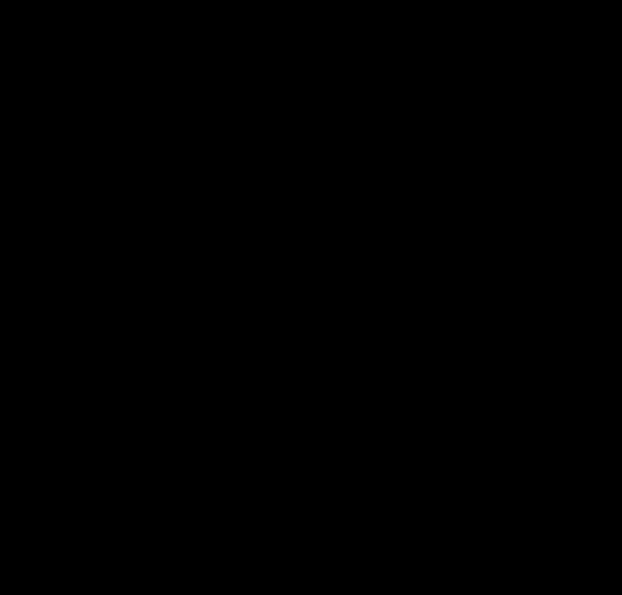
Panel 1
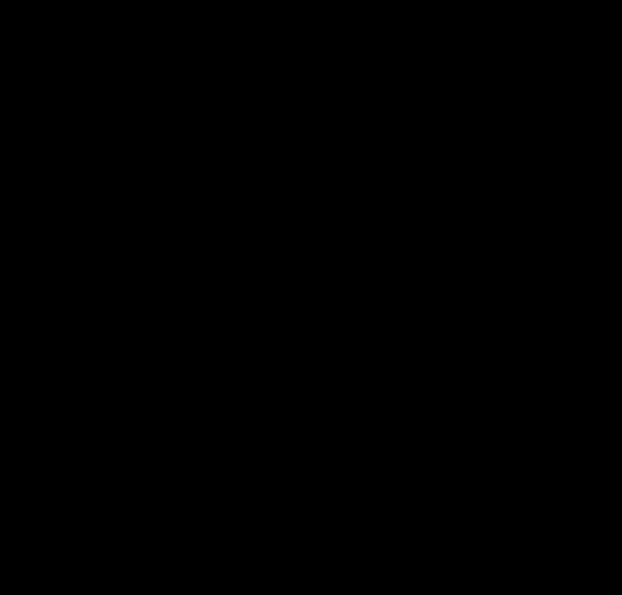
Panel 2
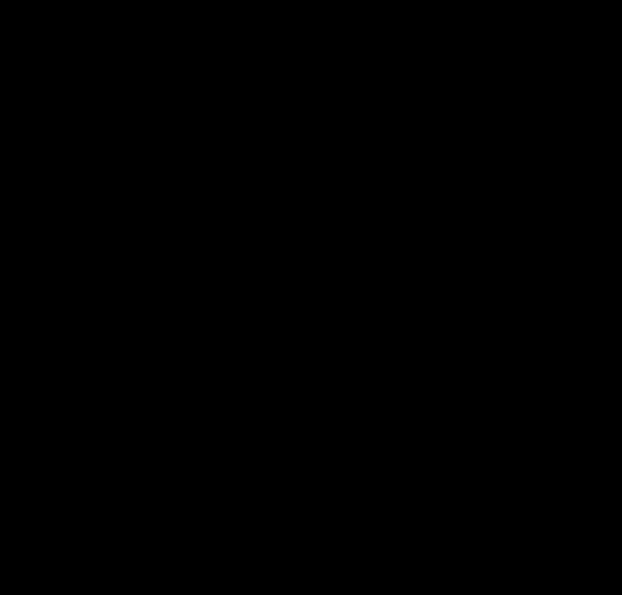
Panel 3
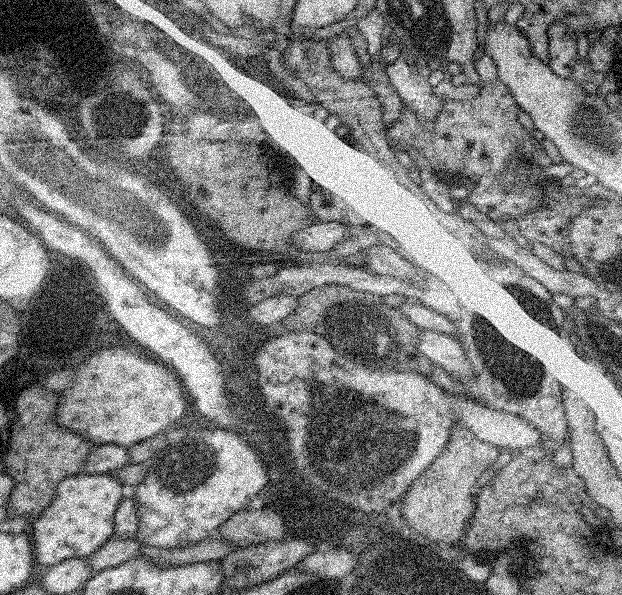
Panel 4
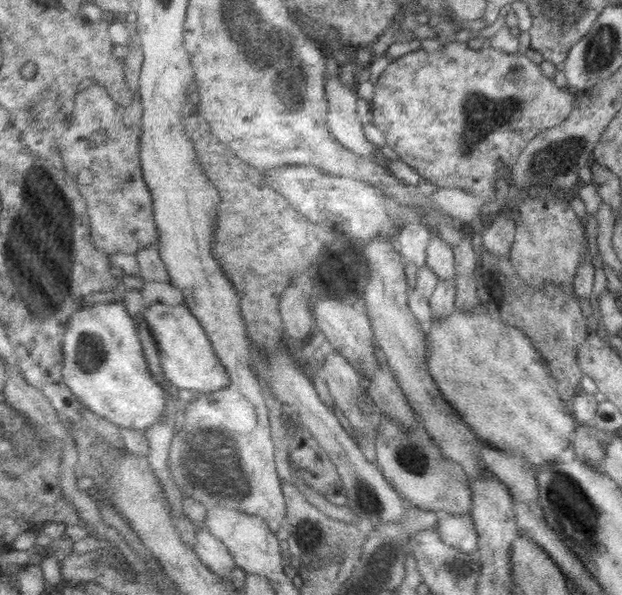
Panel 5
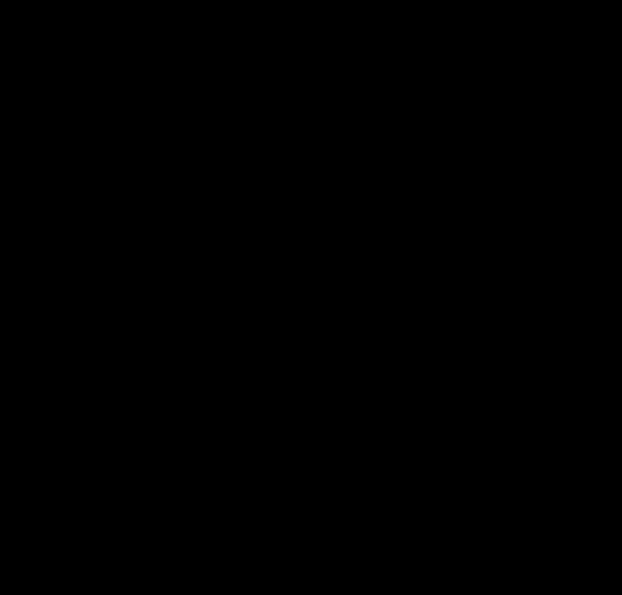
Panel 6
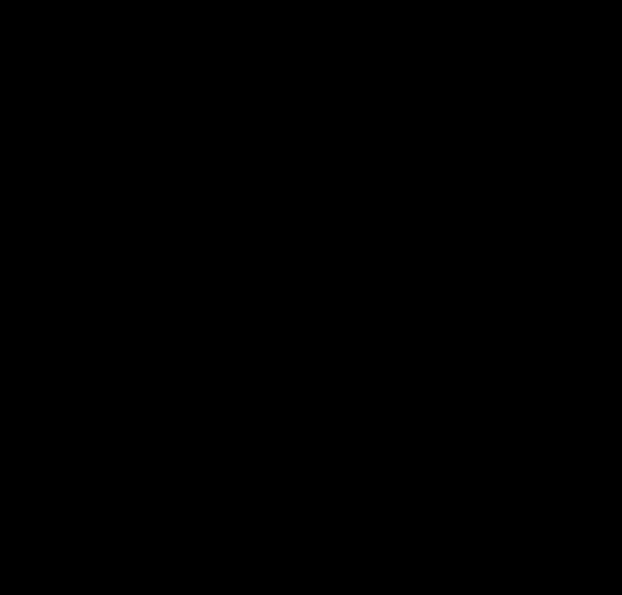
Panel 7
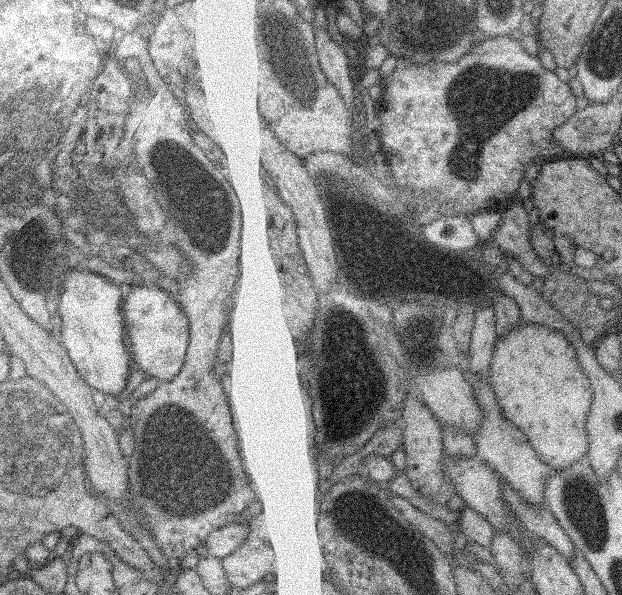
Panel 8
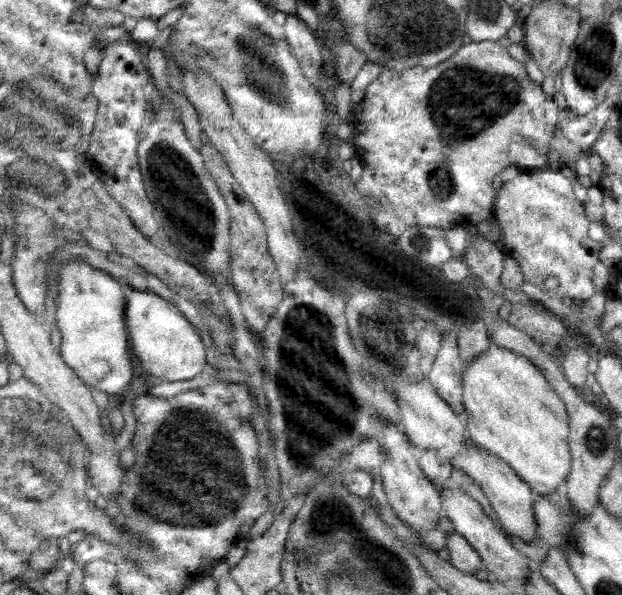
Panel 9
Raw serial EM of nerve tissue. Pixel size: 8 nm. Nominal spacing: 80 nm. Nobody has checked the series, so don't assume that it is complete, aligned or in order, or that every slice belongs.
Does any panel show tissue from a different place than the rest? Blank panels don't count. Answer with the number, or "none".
4

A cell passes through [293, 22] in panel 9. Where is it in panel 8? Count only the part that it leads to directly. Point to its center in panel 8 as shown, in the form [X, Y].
[334, 60]

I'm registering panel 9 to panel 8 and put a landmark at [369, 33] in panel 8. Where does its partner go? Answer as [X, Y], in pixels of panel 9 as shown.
[354, 33]

